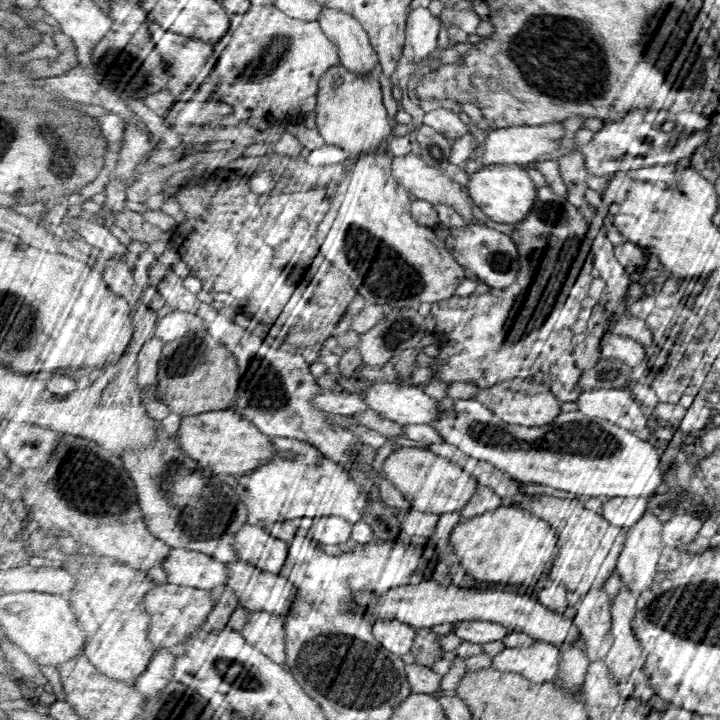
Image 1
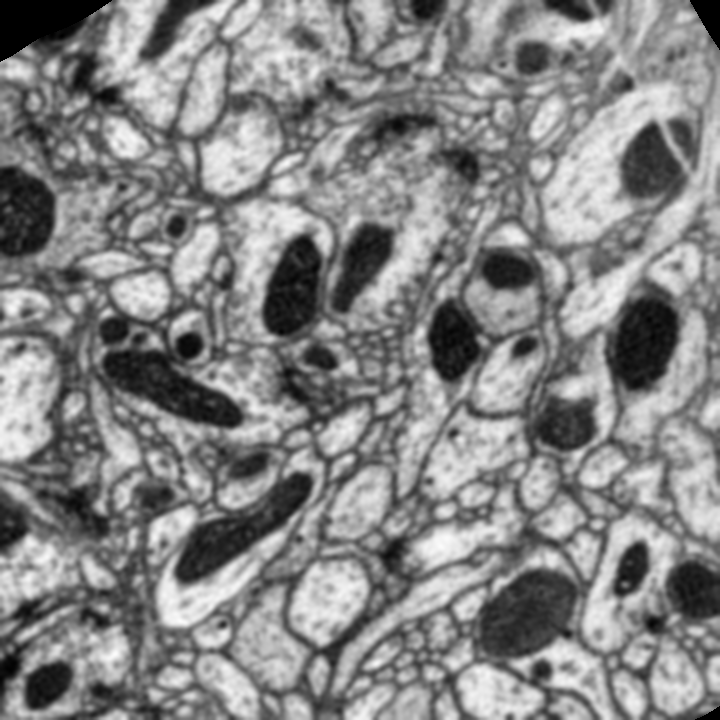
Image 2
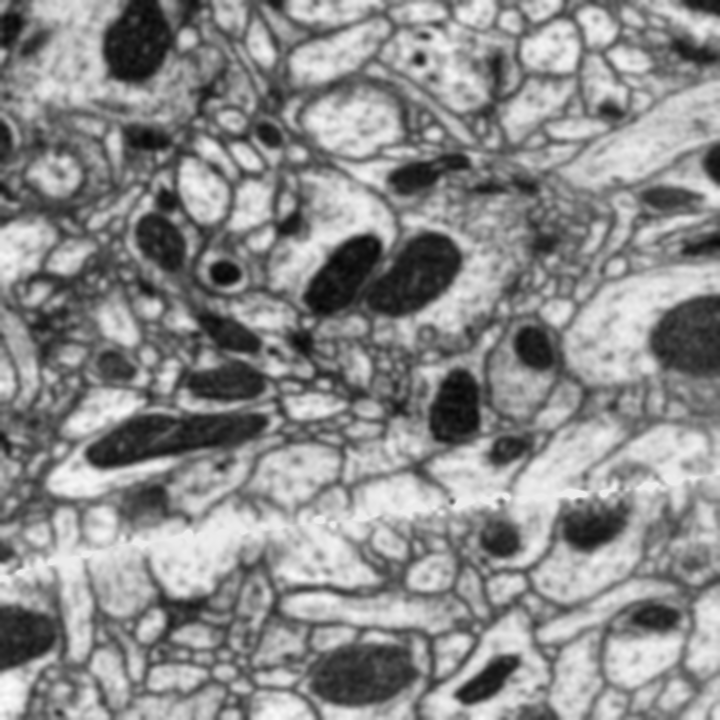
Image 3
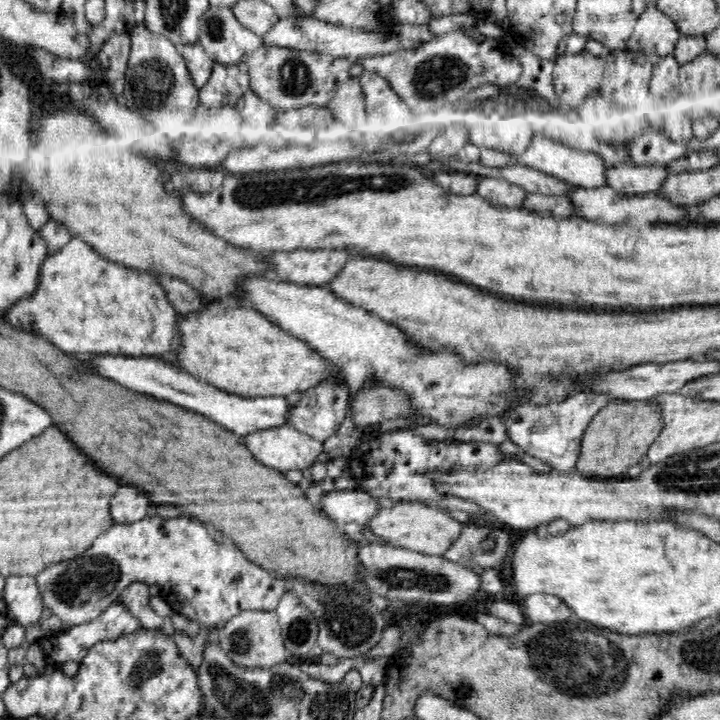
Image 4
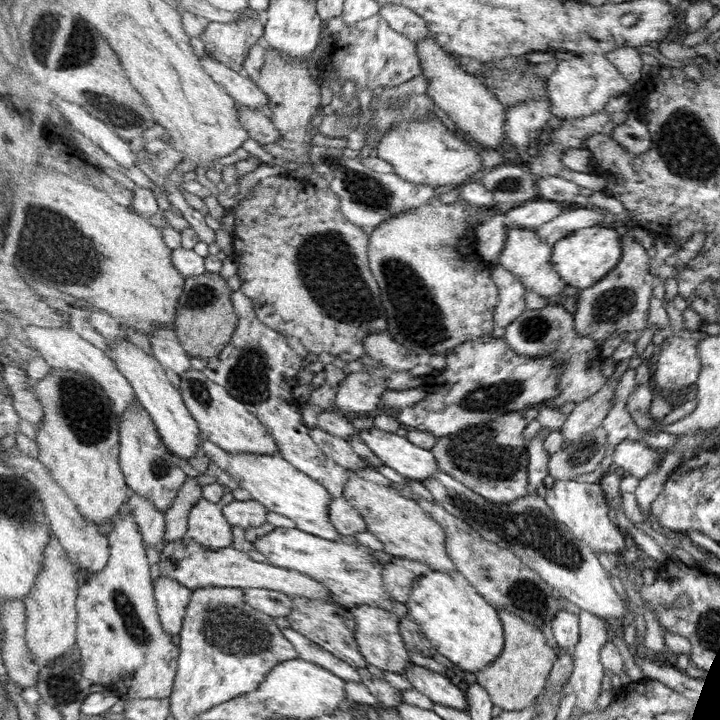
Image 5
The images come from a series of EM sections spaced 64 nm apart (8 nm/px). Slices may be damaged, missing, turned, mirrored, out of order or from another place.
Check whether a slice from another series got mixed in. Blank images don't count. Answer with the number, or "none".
4

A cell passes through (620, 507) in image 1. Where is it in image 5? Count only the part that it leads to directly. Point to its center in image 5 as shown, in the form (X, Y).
(566, 628)

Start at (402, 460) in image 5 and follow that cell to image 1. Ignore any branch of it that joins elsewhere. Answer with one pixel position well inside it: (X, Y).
(407, 404)

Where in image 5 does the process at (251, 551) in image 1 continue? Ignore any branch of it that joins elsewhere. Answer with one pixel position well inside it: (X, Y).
(208, 524)

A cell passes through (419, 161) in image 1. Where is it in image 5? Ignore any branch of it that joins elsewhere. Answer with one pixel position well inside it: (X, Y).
(528, 256)

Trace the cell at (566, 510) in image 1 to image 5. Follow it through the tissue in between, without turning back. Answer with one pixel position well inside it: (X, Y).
(525, 668)

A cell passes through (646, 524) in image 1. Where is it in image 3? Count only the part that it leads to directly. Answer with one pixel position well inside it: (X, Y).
(75, 601)

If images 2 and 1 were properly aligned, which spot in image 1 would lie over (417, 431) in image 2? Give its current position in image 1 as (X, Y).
(343, 444)

